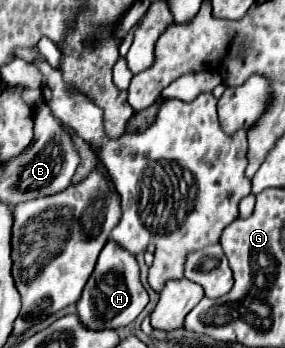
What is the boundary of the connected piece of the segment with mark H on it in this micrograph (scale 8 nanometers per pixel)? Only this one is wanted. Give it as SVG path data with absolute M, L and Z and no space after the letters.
M107 242L107 246L101 250L97 266L89 278L89 282L83 288L83 294L77 302L77 316L81 324L89 330L105 330L105 328L125 328L129 326L147 306L149 296L139 280L139 264L137 260L119 248L113 242Z

